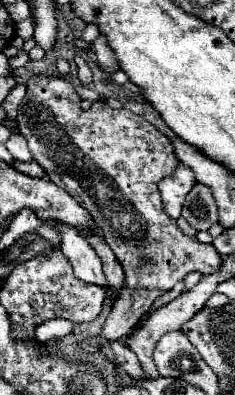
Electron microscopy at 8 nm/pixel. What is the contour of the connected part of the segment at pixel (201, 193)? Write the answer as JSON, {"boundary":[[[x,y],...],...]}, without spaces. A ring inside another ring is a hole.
{"boundary":[[[196,183],[192,187],[192,191],[184,199],[182,217],[196,231],[208,231],[218,221],[218,207],[212,197],[212,191],[206,185]]]}

